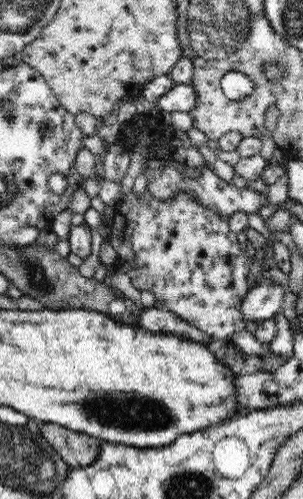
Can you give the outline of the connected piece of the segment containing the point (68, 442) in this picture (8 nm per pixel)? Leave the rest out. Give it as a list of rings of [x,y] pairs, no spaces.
[[[44,423],[40,433],[53,450],[72,468],[91,466],[99,458],[101,439],[64,426]]]

